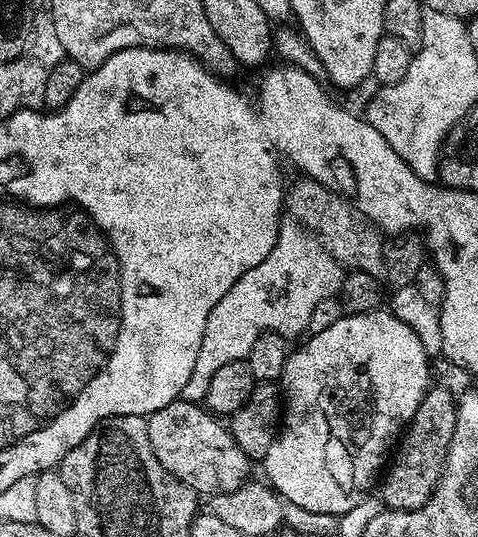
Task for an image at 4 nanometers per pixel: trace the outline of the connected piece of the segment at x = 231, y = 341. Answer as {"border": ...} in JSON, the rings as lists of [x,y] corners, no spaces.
{"border":[[[282,220],[271,255],[259,267],[251,267],[251,271],[244,273],[235,287],[211,307],[207,327],[203,327],[199,356],[195,358],[195,371],[191,371],[180,400],[204,402],[207,387],[211,387],[211,375],[223,363],[246,360],[259,335],[278,333],[287,339],[300,338],[306,332],[314,308],[323,299],[340,294],[344,274],[342,265],[321,246],[314,233],[295,220]]]}

